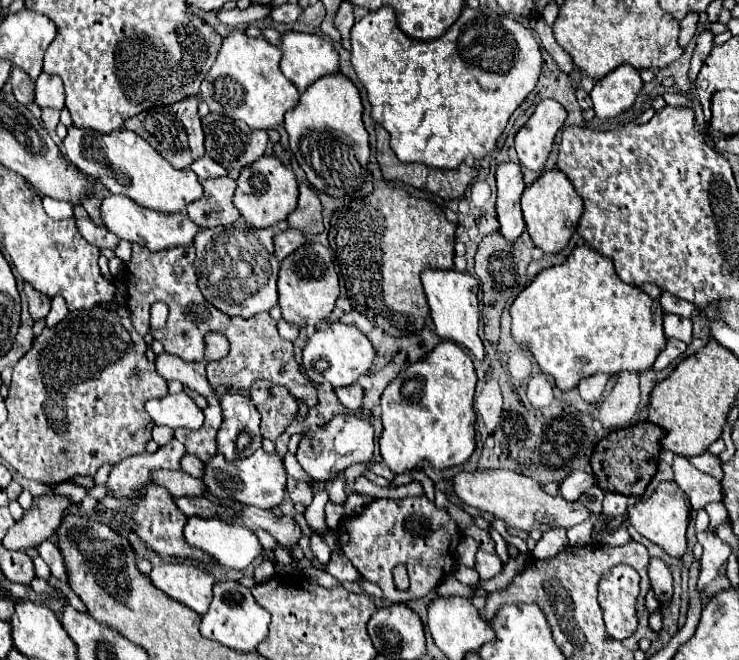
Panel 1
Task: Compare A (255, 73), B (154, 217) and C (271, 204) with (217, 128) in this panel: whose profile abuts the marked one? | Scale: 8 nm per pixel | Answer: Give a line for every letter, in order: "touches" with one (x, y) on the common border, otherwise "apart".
A: touches (238, 119)
B: apart
C: touches (249, 163)

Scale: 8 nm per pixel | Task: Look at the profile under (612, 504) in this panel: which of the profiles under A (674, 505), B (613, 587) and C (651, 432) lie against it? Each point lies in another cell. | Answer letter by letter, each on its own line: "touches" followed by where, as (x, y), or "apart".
A: touches (626, 513)
B: apart
C: touches (619, 493)

